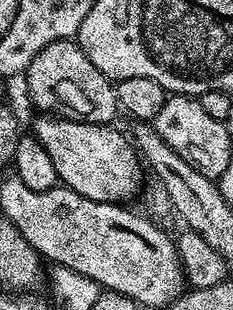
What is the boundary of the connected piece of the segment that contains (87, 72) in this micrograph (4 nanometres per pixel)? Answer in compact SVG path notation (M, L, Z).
M76 40L56 41L43 47L43 51L31 59L31 67L23 75L24 81L34 107L41 109L37 111L96 125L116 122L119 106L114 82L105 77L103 71L99 71L99 67L87 59L87 55L83 55Z

